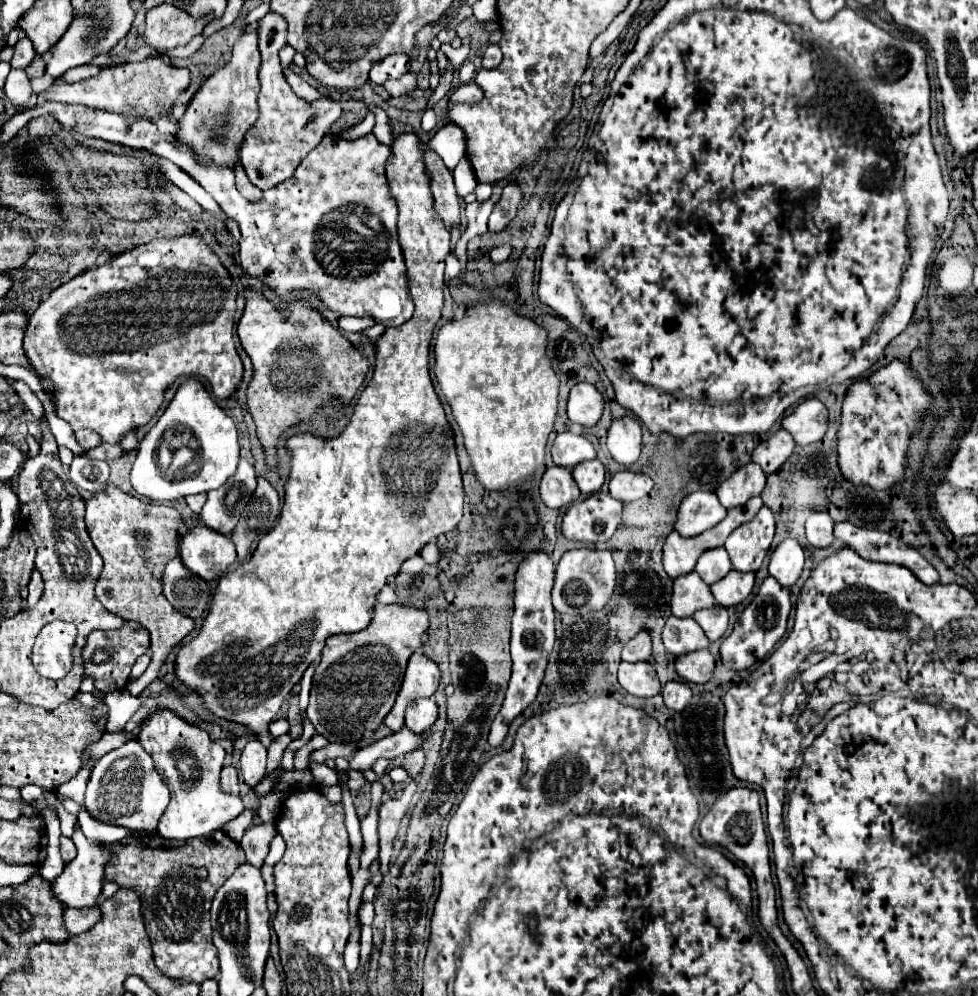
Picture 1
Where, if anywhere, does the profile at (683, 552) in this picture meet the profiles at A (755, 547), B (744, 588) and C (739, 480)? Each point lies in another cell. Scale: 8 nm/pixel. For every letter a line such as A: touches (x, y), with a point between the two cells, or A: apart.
A: touches (740, 525)
B: apart
C: touches (744, 503)

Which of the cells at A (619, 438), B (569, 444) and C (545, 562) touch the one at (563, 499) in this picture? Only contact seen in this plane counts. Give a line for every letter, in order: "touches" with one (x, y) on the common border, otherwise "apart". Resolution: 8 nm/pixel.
A: apart
B: touches (560, 465)
C: apart

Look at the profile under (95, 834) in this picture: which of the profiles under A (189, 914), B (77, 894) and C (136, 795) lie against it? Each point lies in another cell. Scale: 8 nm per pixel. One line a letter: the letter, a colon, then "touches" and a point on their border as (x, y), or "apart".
A: touches (119, 841)
B: touches (91, 839)
C: touches (104, 821)

